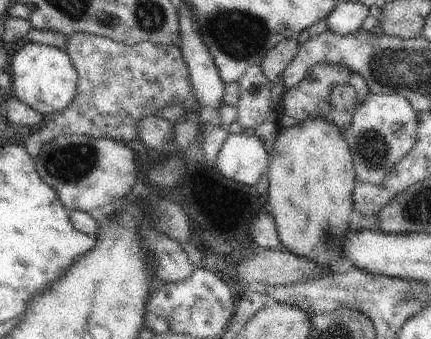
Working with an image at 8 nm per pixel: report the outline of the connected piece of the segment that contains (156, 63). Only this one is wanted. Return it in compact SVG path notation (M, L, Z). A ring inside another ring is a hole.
M77 33L67 38L64 51L77 69L76 95L65 110L45 115L45 126L23 142L34 158L45 145L69 135L113 139L125 144L133 142L140 137L142 119L157 116L161 108L185 105L195 99L190 70L177 44L143 41L126 45L91 33Z

